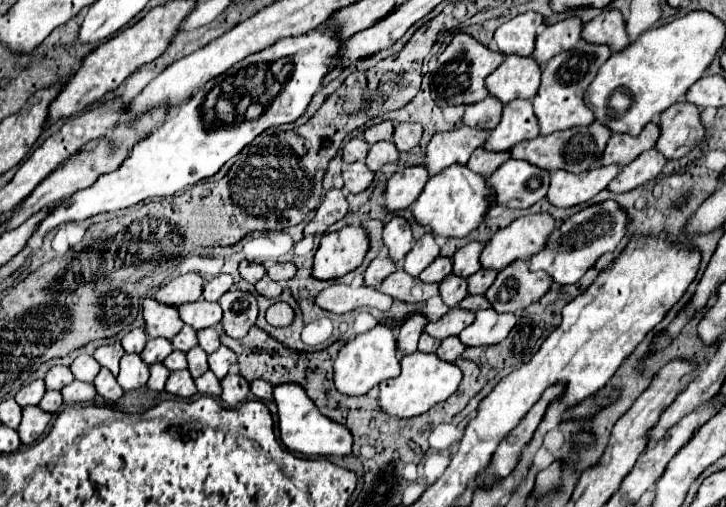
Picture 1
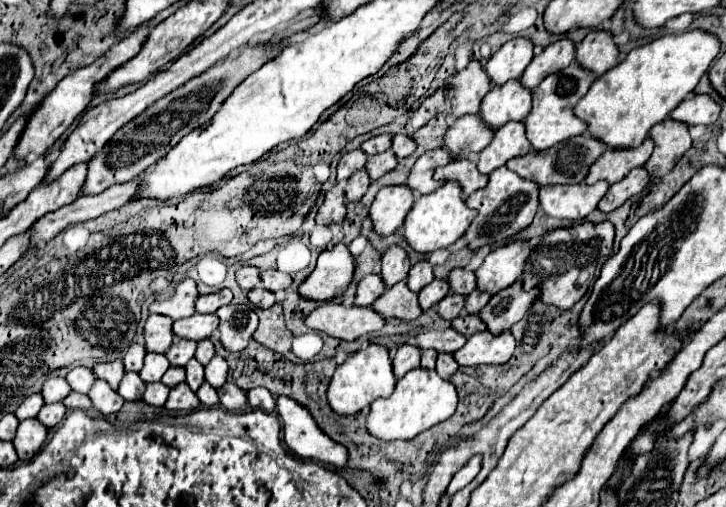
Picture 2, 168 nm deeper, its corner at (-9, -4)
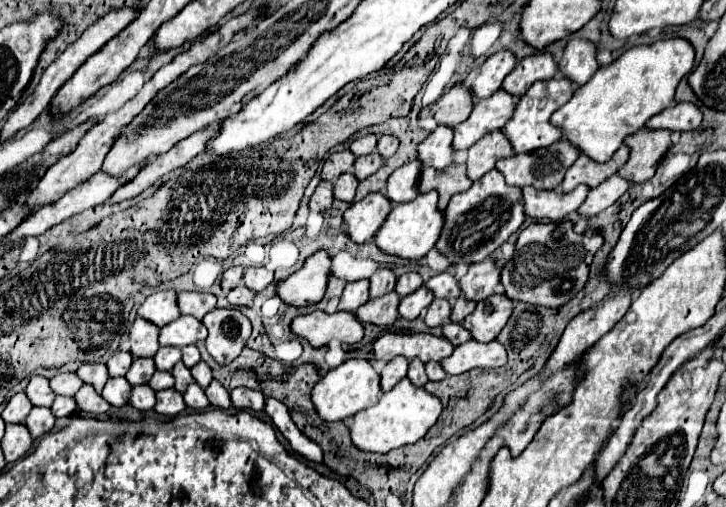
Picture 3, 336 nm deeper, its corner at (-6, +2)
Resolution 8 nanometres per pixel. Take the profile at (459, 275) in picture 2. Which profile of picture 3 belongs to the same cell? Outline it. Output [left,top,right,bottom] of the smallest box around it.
[425,273,461,303]

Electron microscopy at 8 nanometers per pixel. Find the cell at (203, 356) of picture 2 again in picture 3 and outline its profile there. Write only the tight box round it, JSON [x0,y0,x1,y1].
[181,345,201,369]

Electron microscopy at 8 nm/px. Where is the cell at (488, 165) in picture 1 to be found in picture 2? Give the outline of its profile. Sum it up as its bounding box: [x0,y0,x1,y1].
[434,159,488,197]

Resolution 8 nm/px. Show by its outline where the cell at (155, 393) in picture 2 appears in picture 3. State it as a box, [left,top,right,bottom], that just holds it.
[129,385,155,411]

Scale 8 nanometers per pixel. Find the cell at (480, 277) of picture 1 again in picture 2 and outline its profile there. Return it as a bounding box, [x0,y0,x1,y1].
[464,289,490,313]

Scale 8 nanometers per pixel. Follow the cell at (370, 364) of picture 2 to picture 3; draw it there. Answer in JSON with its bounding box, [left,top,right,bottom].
[311,359,381,423]

